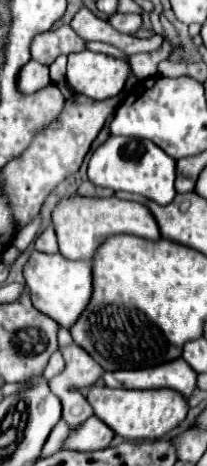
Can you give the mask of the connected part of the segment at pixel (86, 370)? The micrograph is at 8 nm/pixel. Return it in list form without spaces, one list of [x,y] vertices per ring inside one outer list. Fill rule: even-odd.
[[[72,342],[68,346],[60,346],[58,350],[66,360],[66,368],[62,374],[50,380],[52,392],[60,394],[70,388],[88,388],[102,376],[104,370],[100,368],[100,364],[94,362],[84,348],[78,348],[78,344]]]

